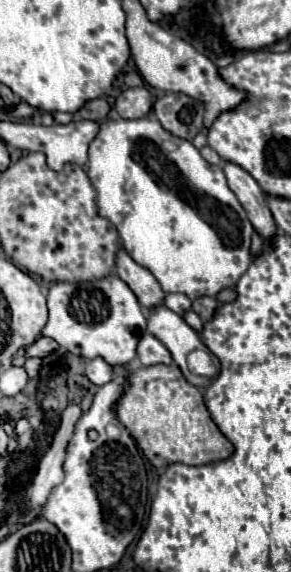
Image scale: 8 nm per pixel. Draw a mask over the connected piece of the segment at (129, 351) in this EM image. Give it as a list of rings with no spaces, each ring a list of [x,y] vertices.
[[[117,276],[95,282],[55,282],[47,294],[49,320],[43,336],[53,338],[59,346],[81,358],[103,358],[109,366],[125,366],[135,358],[137,344],[147,332],[147,320],[141,312],[137,296]]]

